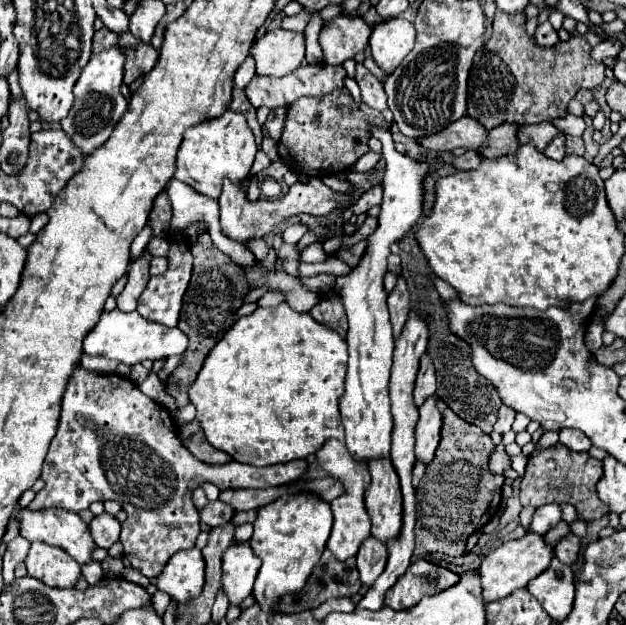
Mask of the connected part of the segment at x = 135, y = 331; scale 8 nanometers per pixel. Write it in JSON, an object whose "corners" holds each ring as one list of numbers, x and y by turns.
{"corners":[[119,309,101,313,97,325,87,333,83,341,83,351,89,355,101,355,125,365,135,365,145,359,167,359,171,355,181,355,187,347,185,333,177,327,165,327,159,323,145,321,137,311,123,313]]}

